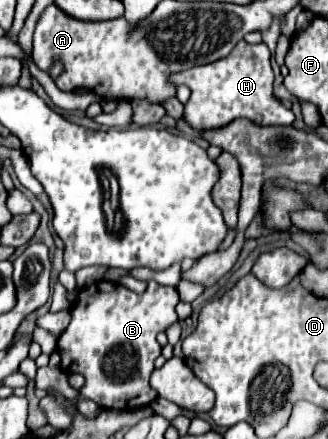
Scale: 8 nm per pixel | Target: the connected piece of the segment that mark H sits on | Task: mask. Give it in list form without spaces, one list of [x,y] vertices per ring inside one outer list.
[[[242,40],[236,44],[230,56],[212,64],[174,72],[170,76],[170,82],[174,86],[186,84],[192,92],[190,100],[186,102],[186,124],[190,124],[194,130],[218,128],[236,118],[250,118],[264,126],[294,122],[292,110],[284,108],[280,102],[274,100],[272,94],[274,74],[270,68],[270,50],[266,48],[264,42],[252,46]]]

